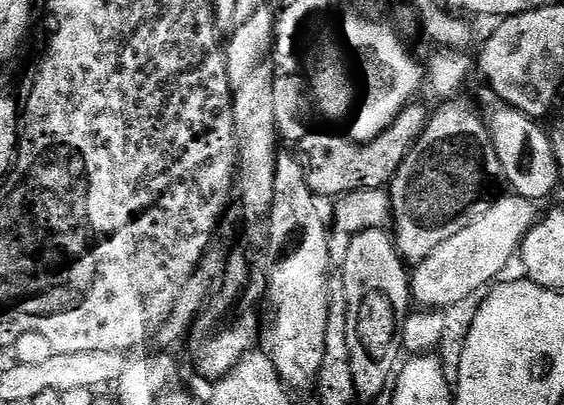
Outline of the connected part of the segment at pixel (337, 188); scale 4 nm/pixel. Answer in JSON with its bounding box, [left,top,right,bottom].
[294,103,428,199]

